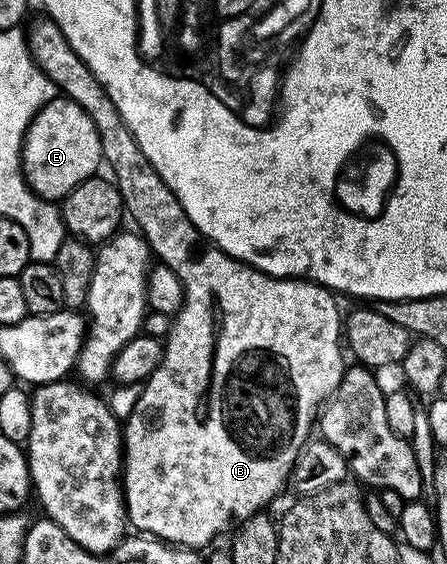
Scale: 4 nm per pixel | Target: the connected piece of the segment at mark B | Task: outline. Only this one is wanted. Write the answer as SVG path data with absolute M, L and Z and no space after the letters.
M40 16L31 27L26 27L25 33L27 46L31 49L33 60L43 69L45 76L49 76L49 80L53 80L56 88L71 101L76 102L89 116L89 120L93 120L93 124L97 128L103 158L106 165L107 162L111 165L110 177L115 185L122 189L126 201L130 203L130 213L132 210L136 214L135 222L140 226L138 229L141 231L142 237L146 238L148 246L151 247L152 255L158 261L164 262L169 268L173 268L173 272L177 272L183 285L183 306L178 314L174 315L173 321L170 323L170 330L165 335L163 358L152 374L142 383L141 396L123 426L123 501L127 504L127 521L134 529L135 526L139 529L136 531L158 538L168 544L174 544L179 548L203 548L199 546L209 545L218 534L225 533L227 529L230 531L232 528L247 522L254 514L266 511L268 509L266 506L292 481L295 463L312 437L310 434L311 430L313 434L317 415L323 403L335 393L343 378L345 346L341 341L341 314L339 318L339 306L335 303L336 295L327 287L318 286L316 282L309 282L305 278L278 278L272 274L261 272L257 267L237 261L233 256L229 256L224 250L219 249L218 246L208 242L207 237L189 220L185 208L181 208L177 196L173 196L173 192L165 184L165 180L161 180L161 176L157 176L157 172L153 168L153 164L149 164L145 152L141 152L133 132L129 132L125 120L121 120L113 100L109 100L109 96L101 84L101 80L97 80L97 76L93 76L93 72L89 72L89 68L83 63L81 56L77 56L77 52L73 52L69 40L65 40L61 28L57 28L54 20Z

